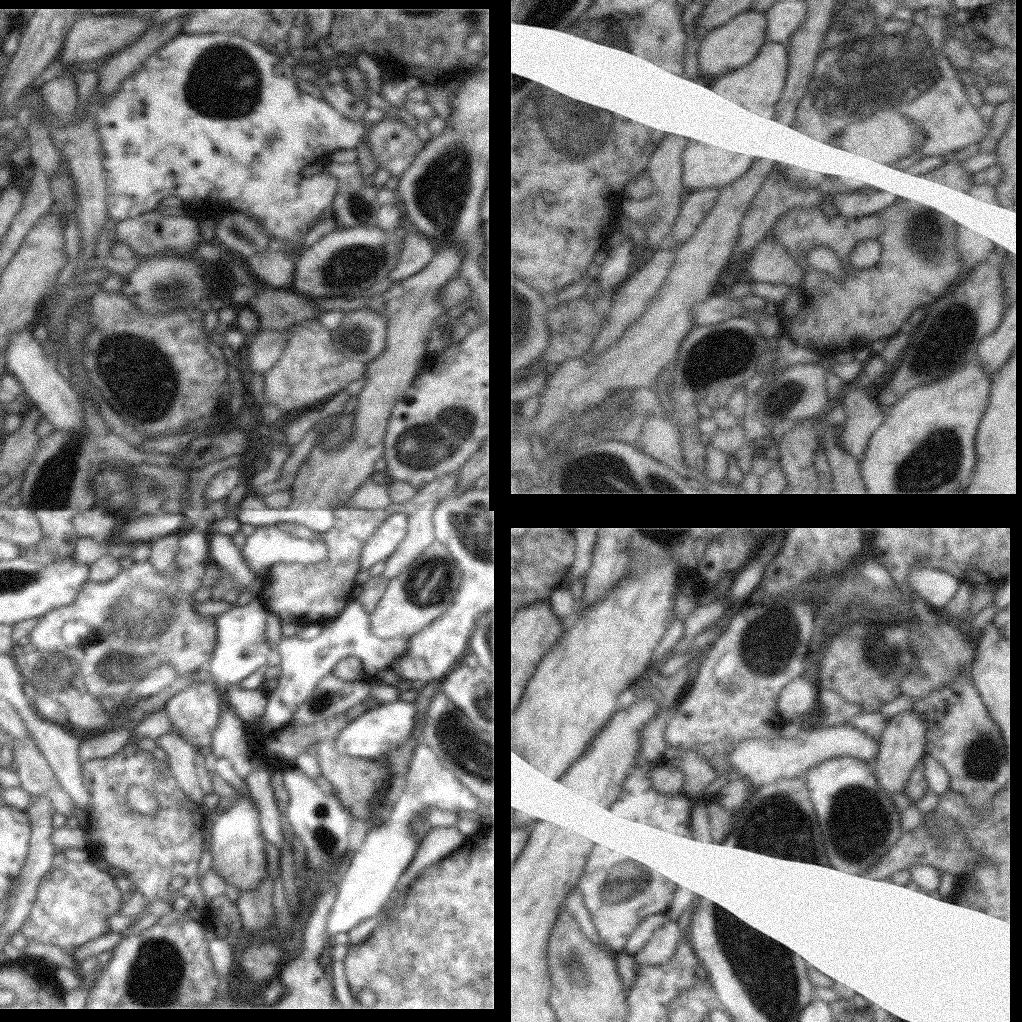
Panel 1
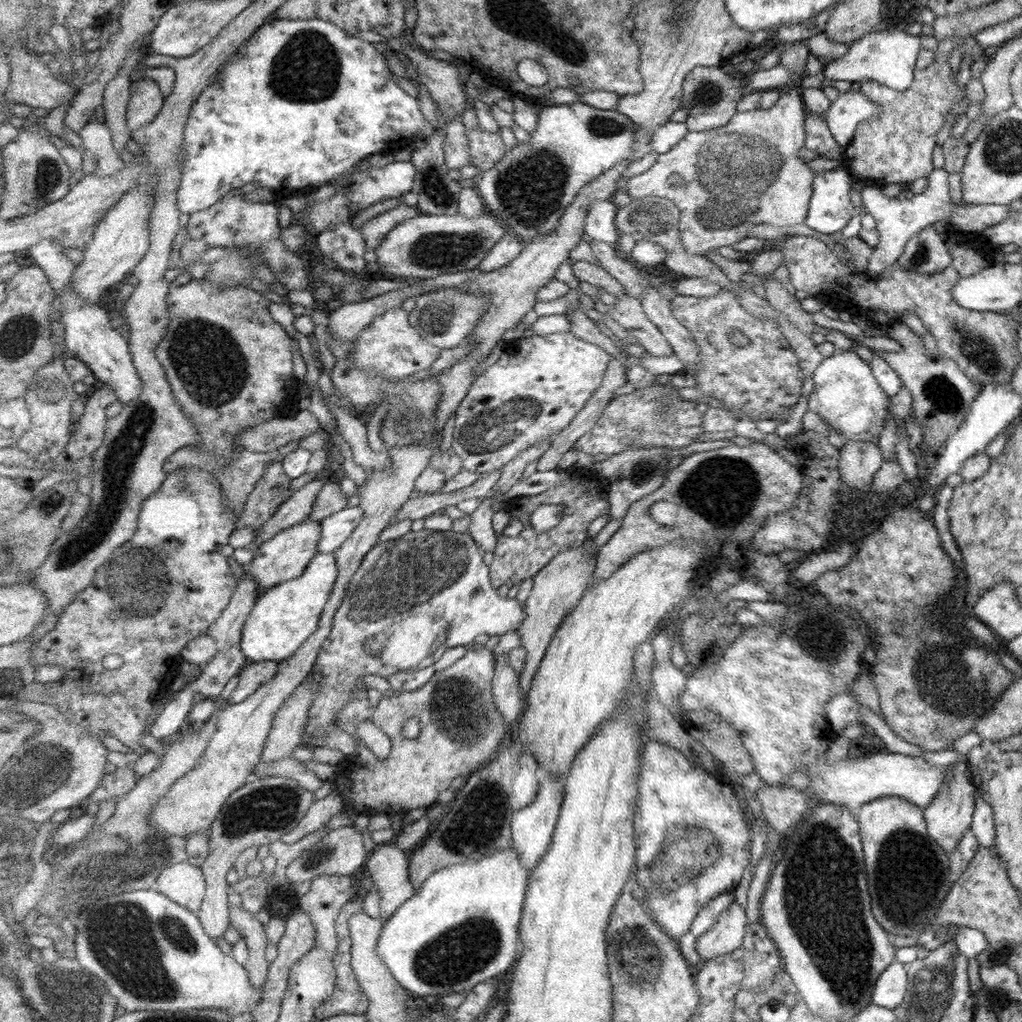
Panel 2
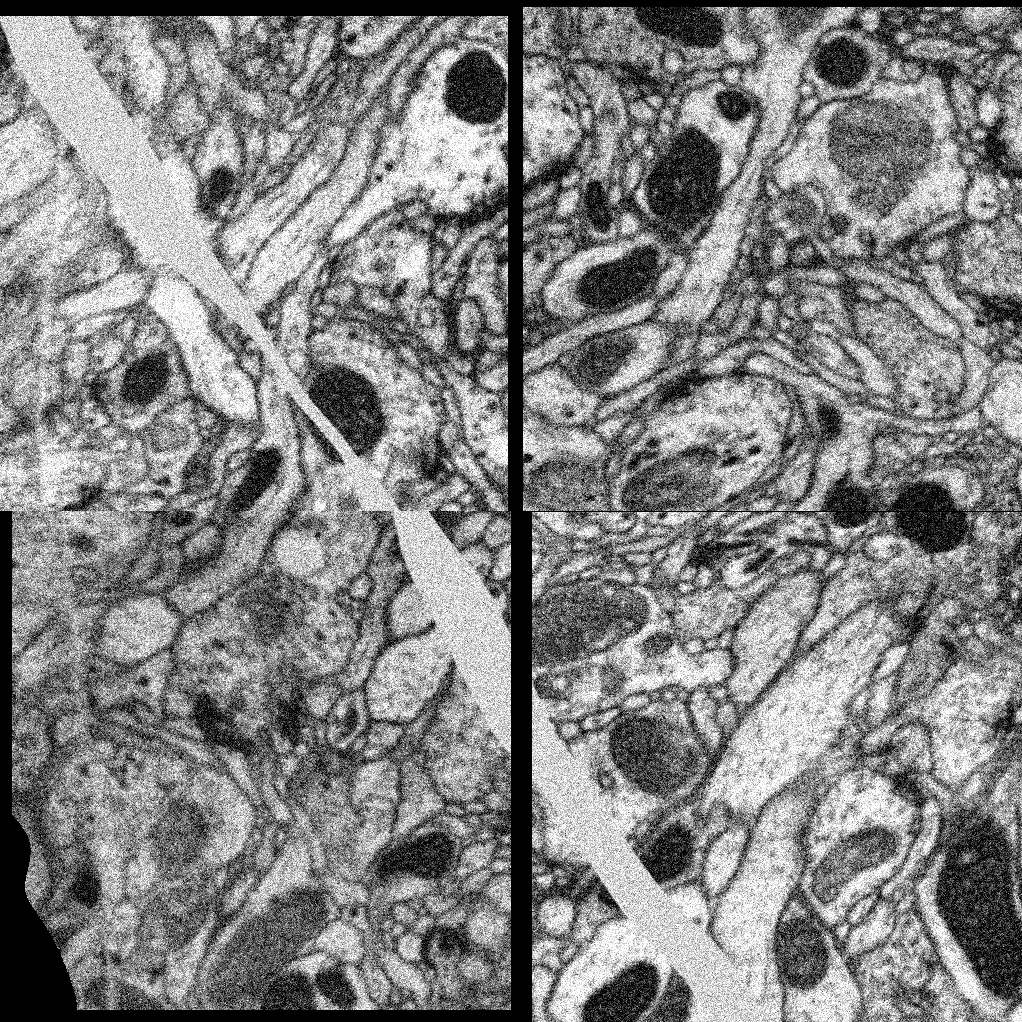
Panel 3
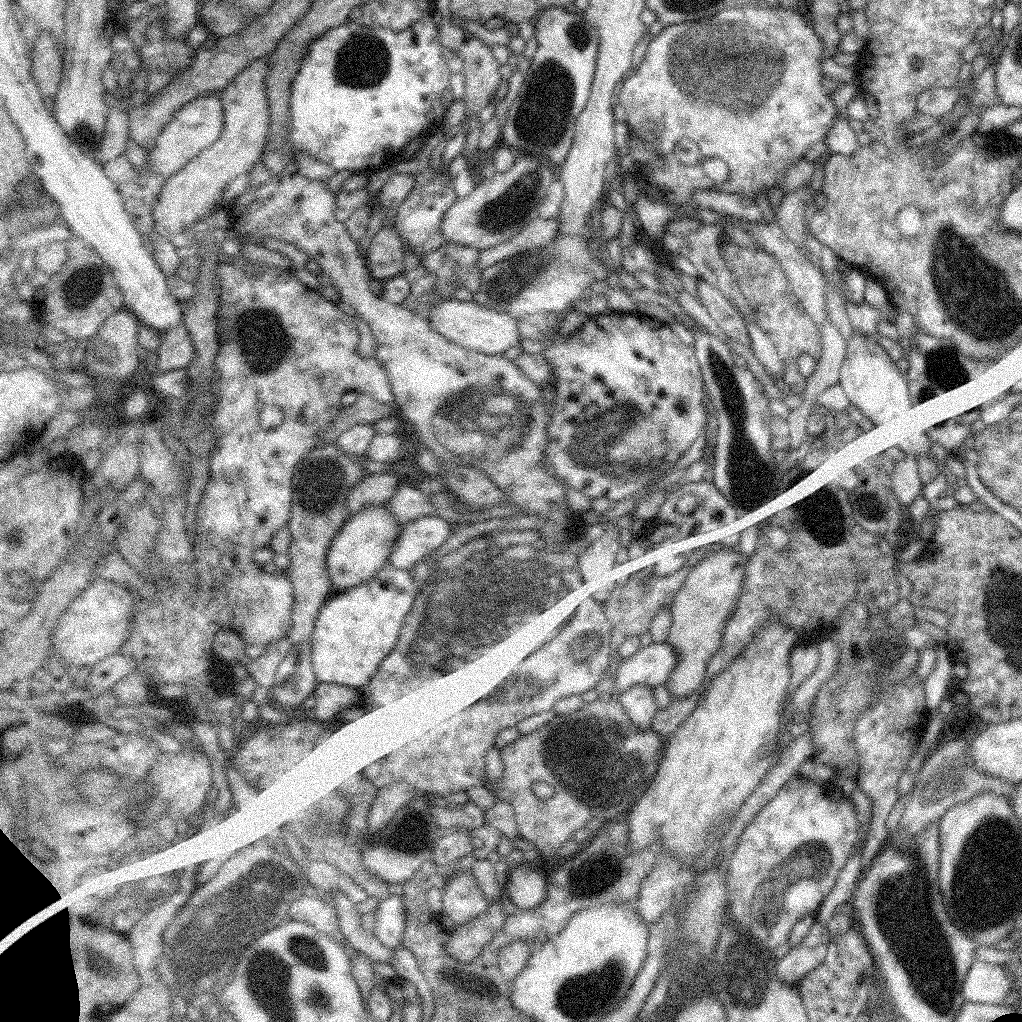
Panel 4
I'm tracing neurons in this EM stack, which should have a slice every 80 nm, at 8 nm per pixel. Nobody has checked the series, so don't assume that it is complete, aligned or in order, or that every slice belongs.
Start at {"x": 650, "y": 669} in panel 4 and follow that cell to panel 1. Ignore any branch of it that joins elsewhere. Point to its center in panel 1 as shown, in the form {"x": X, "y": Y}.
{"x": 879, "y": 105}

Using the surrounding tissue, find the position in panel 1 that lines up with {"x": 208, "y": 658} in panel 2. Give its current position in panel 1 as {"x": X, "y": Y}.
{"x": 649, "y": 193}

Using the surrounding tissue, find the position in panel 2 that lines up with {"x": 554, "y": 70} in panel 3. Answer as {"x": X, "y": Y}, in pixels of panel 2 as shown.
{"x": 382, "y": 56}

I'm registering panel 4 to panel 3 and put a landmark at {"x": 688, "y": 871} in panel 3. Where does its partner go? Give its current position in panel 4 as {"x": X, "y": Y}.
{"x": 628, "y": 883}

